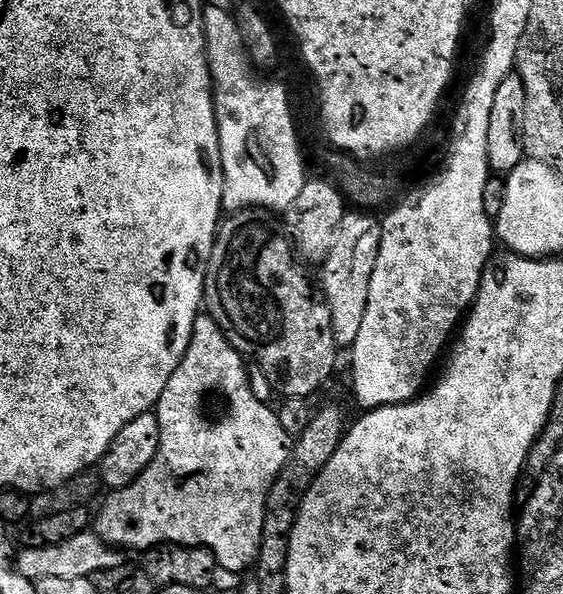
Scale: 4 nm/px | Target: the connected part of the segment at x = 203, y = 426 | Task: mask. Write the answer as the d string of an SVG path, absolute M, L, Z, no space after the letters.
M206 312L200 313L194 320L194 332L190 336L190 348L186 352L182 364L178 364L174 376L170 376L170 384L166 384L166 392L162 392L160 402L156 405L154 413L158 421L163 424L162 436L158 444L158 456L154 456L150 468L146 468L146 472L142 472L142 476L138 476L138 480L134 480L134 484L130 484L121 490L111 491L107 495L109 498L104 503L102 503L103 501L99 503L99 506L101 505L100 515L97 518L95 515L94 518L95 533L99 534L100 539L108 543L109 546L123 548L125 551L127 551L126 549L136 549L137 552L143 552L151 550L154 546L163 546L165 544L206 546L216 558L216 565L221 571L251 571L256 565L256 557L262 544L262 528L264 527L264 513L266 512L268 493L274 484L274 480L278 480L282 468L288 463L290 439L286 432L282 432L282 424L278 420L276 410L269 403L258 400L258 396L254 396L254 392L250 392L248 366L244 355L239 354L232 347L230 340L226 340L222 328L218 328L216 321Z

